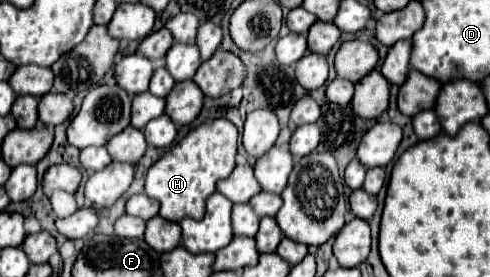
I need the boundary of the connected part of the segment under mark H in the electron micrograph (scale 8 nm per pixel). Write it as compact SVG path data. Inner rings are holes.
M223 118L211 124L201 124L193 128L181 142L167 150L147 172L145 194L161 204L159 216L171 222L179 222L189 216L201 220L205 214L205 200L215 192L215 184L227 178L235 168L237 154L237 128Z

